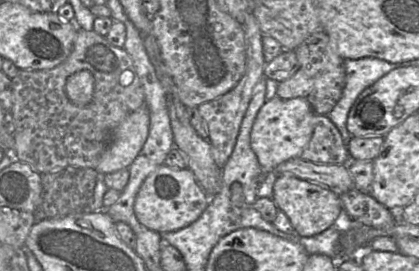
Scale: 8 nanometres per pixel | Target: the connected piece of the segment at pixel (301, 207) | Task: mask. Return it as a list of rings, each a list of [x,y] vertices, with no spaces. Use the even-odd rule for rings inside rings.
[[[293,174],[278,175],[274,187],[272,199],[290,219],[296,233],[303,237],[317,235],[343,216],[340,196],[331,189],[317,183],[298,178]]]

